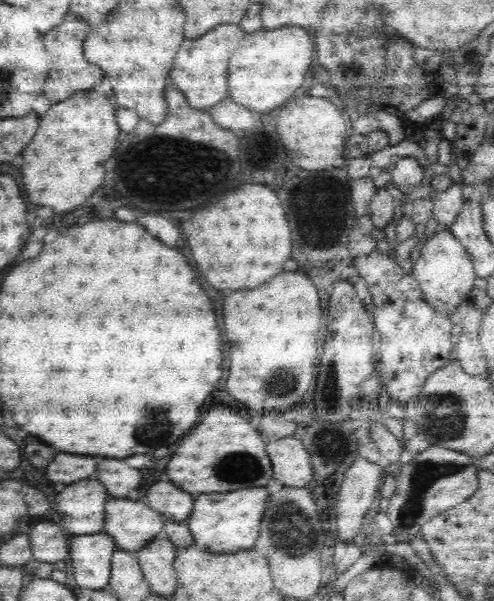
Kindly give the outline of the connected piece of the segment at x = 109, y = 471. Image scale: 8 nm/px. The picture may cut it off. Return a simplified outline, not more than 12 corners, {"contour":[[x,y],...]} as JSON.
{"contour":[[103,459],[97,479],[111,495],[125,497],[141,483],[139,469],[121,459]]}

